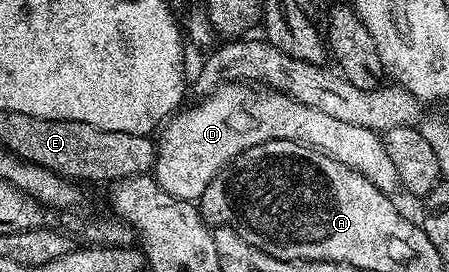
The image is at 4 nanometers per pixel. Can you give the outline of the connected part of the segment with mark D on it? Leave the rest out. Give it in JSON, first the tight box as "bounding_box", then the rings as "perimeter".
{"bounding_box":[152,83,401,201],"perimeter":[[[225,83],[196,101],[198,103],[194,107],[186,106],[169,116],[167,122],[160,128],[161,140],[158,138],[155,143],[157,160],[153,163],[152,174],[160,187],[167,193],[171,193],[171,197],[190,201],[200,200],[207,185],[211,185],[213,178],[235,157],[239,157],[239,153],[255,145],[263,145],[263,141],[272,139],[305,143],[308,147],[314,147],[315,150],[330,155],[335,161],[355,169],[384,195],[393,197],[398,194],[401,186],[399,173],[395,173],[395,165],[391,157],[387,157],[384,138],[376,131],[363,129],[363,125],[347,125],[347,121],[338,121],[328,113],[311,109],[311,105],[303,105],[290,95],[282,95],[280,91],[262,89],[260,86],[247,83]]]}

